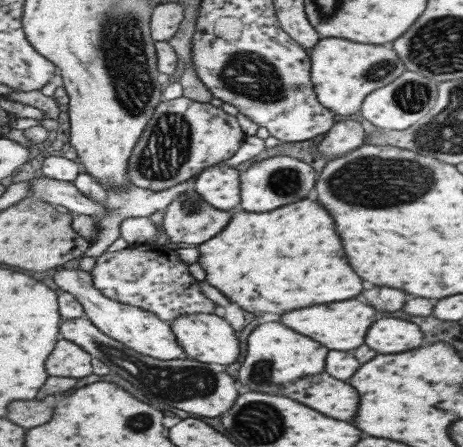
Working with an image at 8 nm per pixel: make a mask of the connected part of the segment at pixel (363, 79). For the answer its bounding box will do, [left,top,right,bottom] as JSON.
[310,38,407,116]

